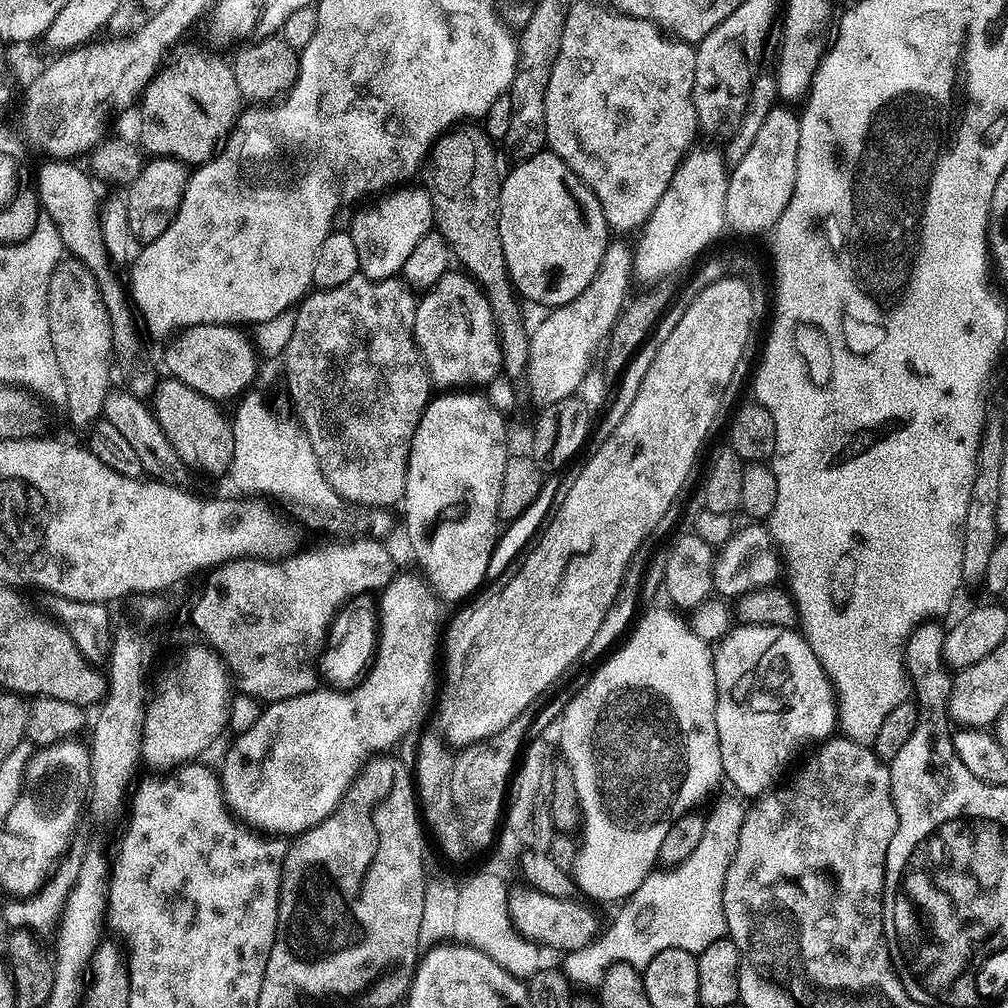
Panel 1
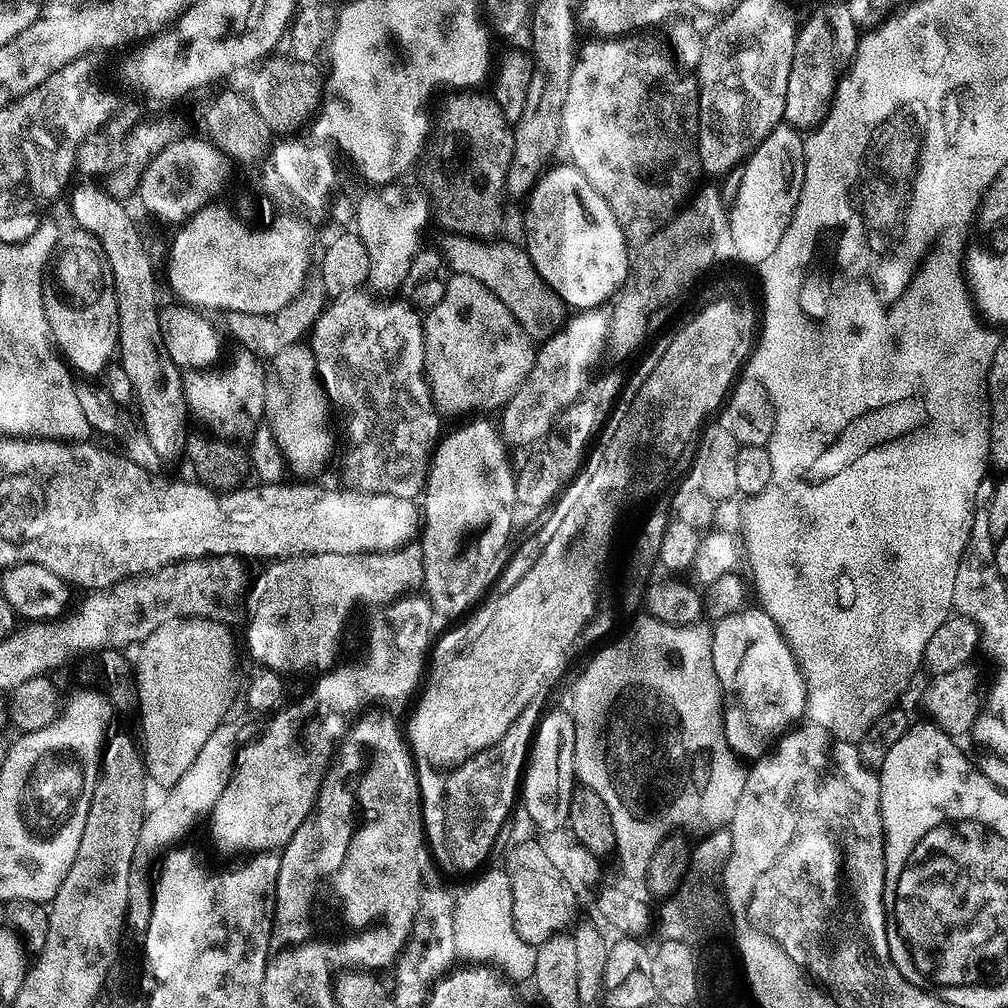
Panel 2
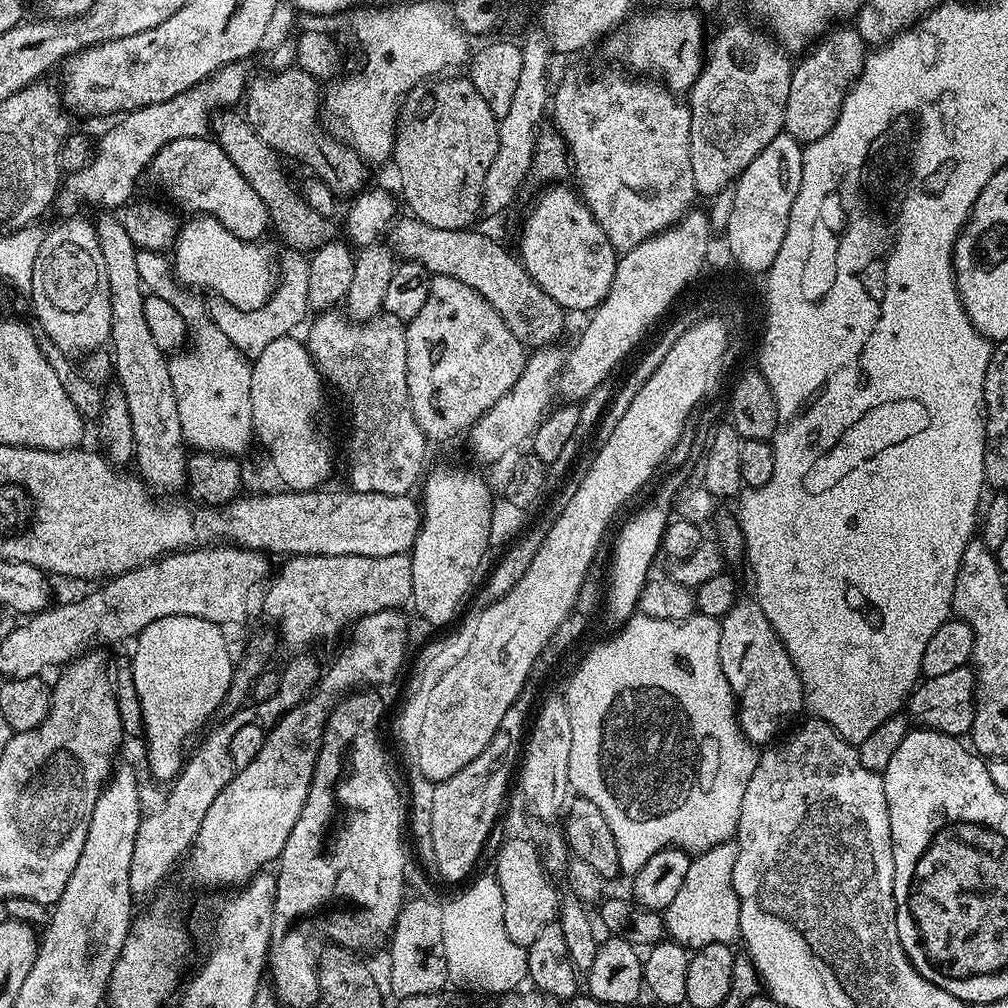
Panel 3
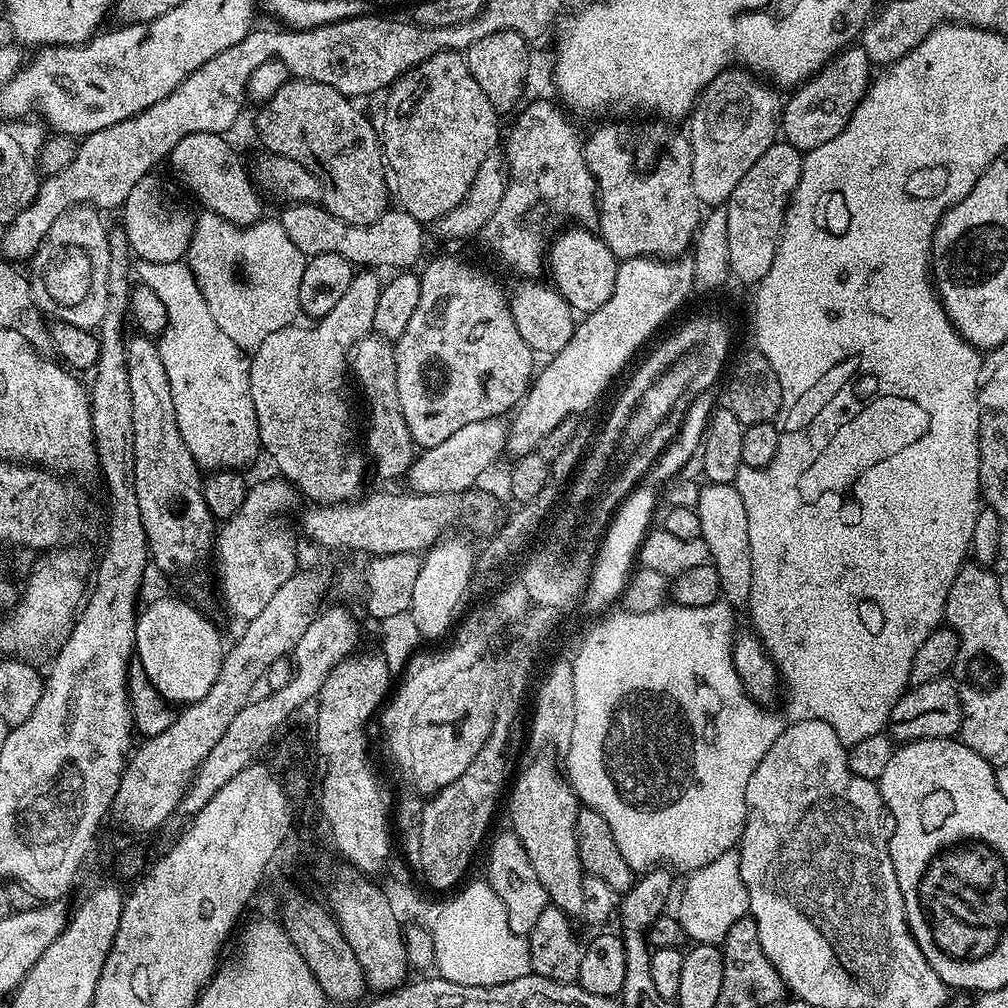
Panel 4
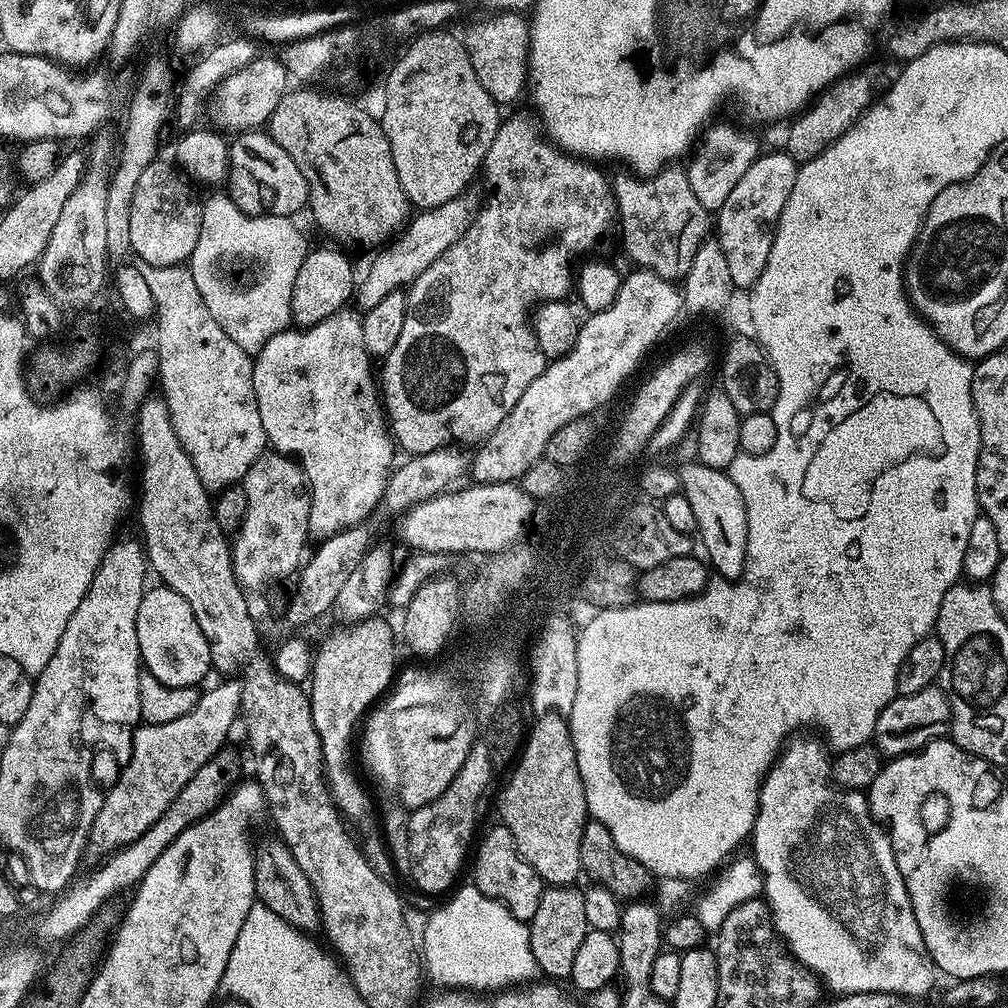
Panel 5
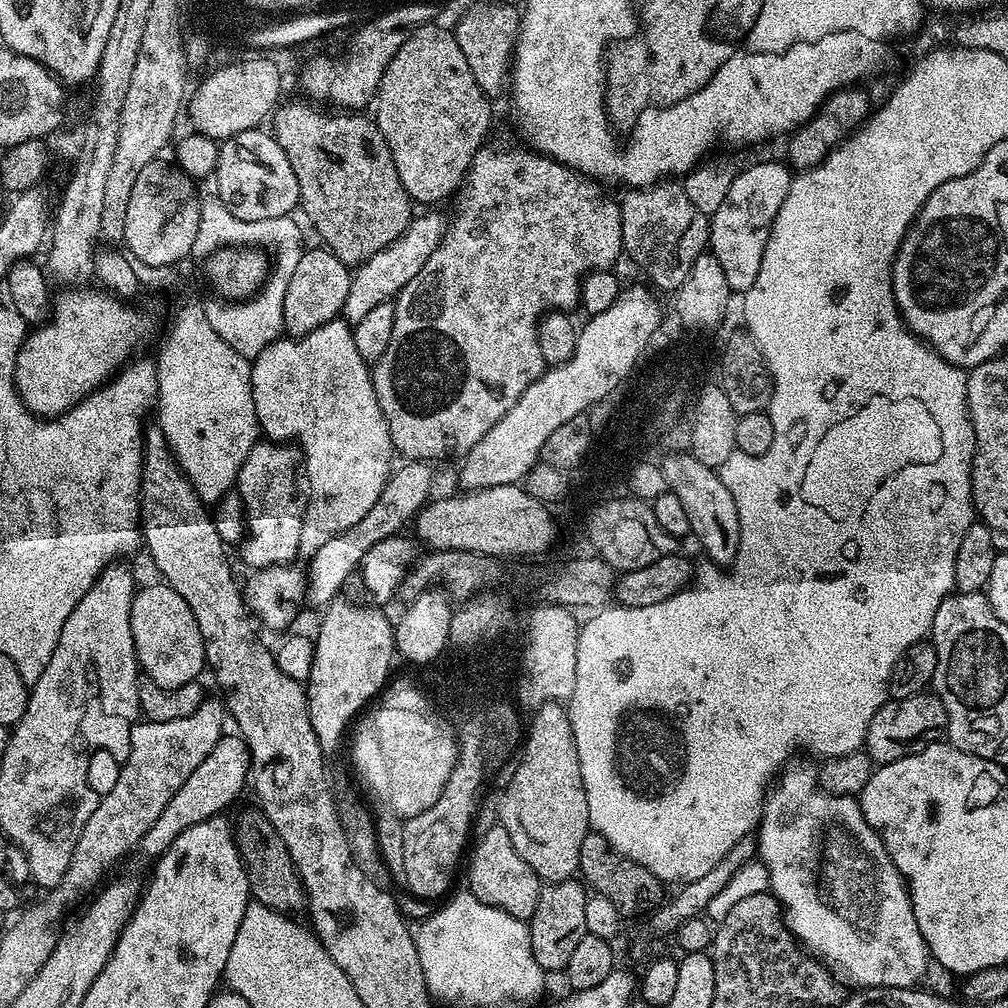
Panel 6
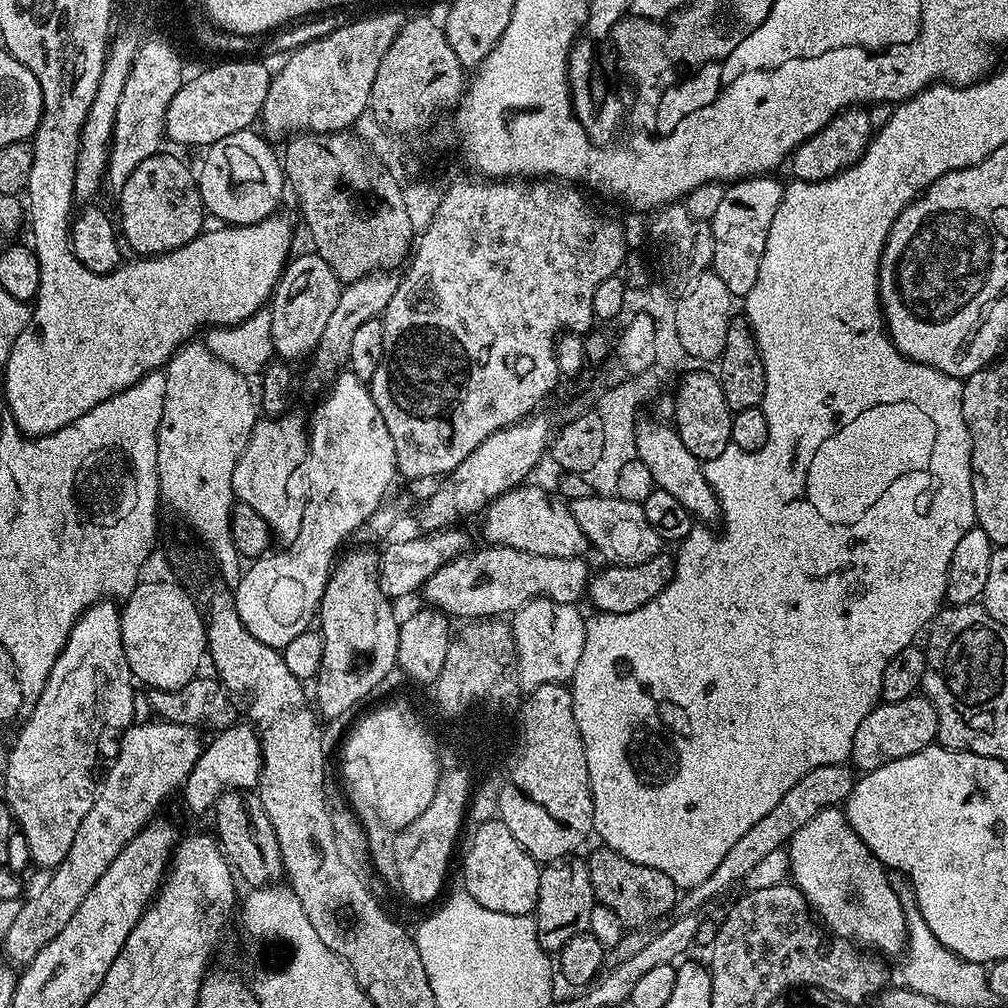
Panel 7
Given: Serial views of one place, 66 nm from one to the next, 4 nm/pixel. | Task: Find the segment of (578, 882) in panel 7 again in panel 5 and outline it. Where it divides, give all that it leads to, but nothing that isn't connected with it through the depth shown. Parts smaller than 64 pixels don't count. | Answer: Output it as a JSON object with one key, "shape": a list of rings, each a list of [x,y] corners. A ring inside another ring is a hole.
{"shape":[[[570,886],[545,887],[538,902],[538,911],[528,924],[530,950],[534,954],[536,967],[545,977],[556,982],[564,982],[571,977],[578,946],[582,946],[582,938],[586,938],[590,931],[586,922],[584,893],[580,890],[574,891],[576,890]]]}

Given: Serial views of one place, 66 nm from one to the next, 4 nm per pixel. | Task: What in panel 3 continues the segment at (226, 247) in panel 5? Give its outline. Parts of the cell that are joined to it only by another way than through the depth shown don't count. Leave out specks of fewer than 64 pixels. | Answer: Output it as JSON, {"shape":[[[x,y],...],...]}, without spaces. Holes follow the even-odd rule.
{"shape":[[[307,263],[288,264],[284,268],[283,274],[279,277],[278,287],[272,293],[271,300],[254,310],[238,309],[230,306],[226,301],[219,298],[213,299],[210,304],[210,315],[212,321],[230,338],[230,342],[245,357],[255,358],[270,346],[278,338],[295,333],[296,327],[300,324],[300,319],[310,312],[308,306],[308,266]]]}

